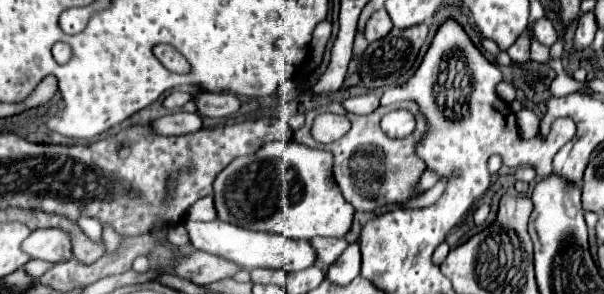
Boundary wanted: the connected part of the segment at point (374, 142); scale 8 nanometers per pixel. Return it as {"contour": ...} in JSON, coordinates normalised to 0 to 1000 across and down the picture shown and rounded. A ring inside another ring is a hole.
{"contour":[[[546,347],[543,361],[533,367],[540,381],[573,395],[583,422],[583,435],[573,463],[566,463],[563,476],[556,476],[550,490],[533,490],[530,503],[546,510],[553,524],[553,605],[556,605],[570,673],[589,714],[619,714],[619,707],[629,707],[639,694],[662,694],[662,687],[672,687],[689,667],[685,633],[695,612],[699,585],[705,578],[705,558],[689,531],[685,497],[695,476],[695,463],[702,463],[702,449],[707,449],[709,432],[705,405],[692,364],[675,357],[674,367],[689,405],[689,435],[669,476],[649,476],[629,442],[632,361],[609,395],[579,388],[560,347]]]}

